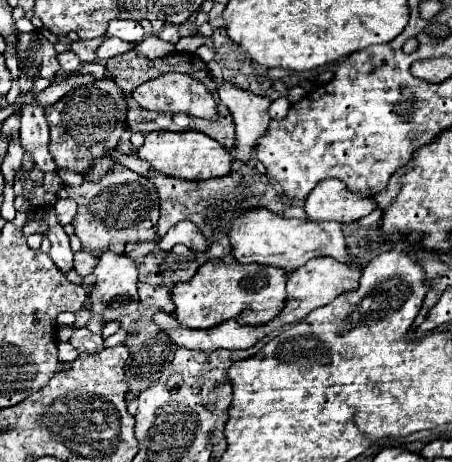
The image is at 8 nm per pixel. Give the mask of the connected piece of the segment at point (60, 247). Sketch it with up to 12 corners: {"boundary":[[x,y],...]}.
{"boundary":[[53,207],[45,209],[49,257],[59,271],[73,267],[69,237]]}

